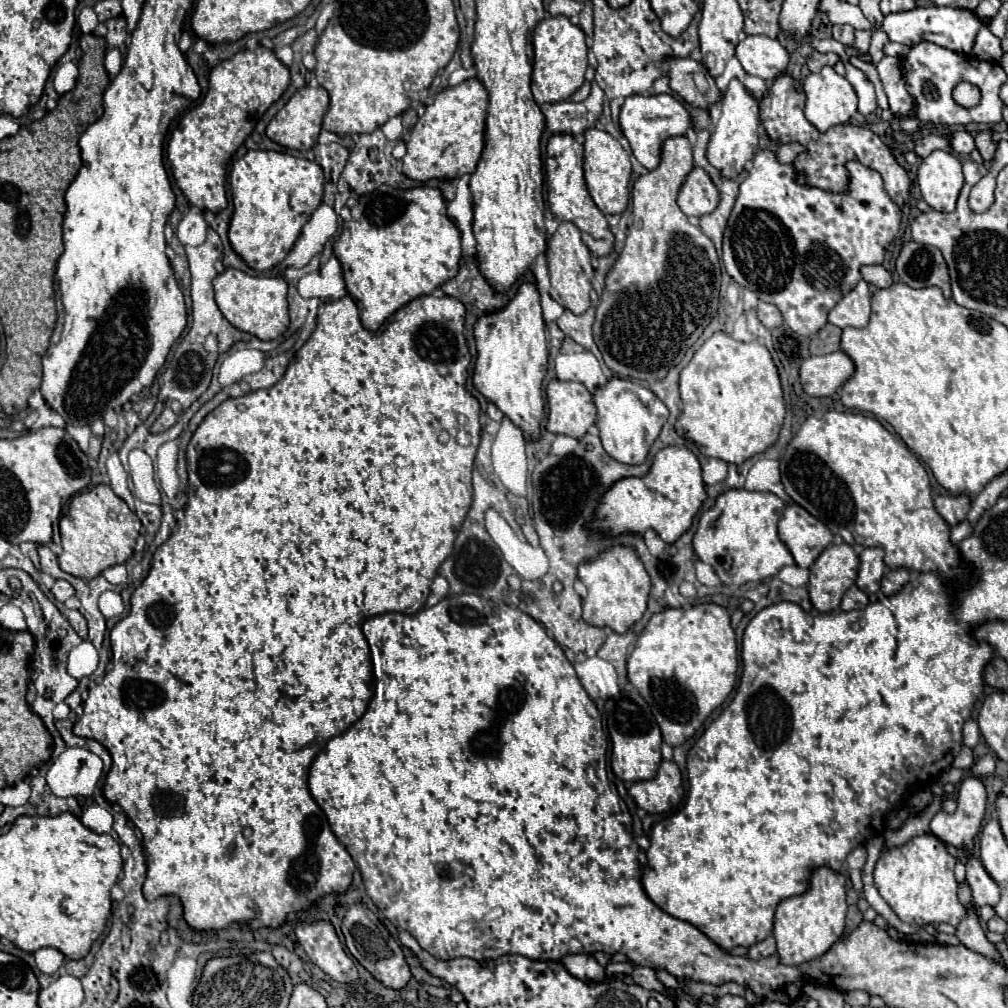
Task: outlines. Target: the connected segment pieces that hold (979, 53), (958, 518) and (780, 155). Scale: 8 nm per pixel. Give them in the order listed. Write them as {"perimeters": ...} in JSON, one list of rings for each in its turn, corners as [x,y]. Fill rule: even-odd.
{"perimeters":[[[[982,26],[978,36],[976,36],[976,42],[974,42],[974,48],[970,52],[972,56],[980,58],[980,60],[988,60],[988,62],[998,62],[1000,56],[1002,56],[1002,48],[1000,48],[1000,38],[996,38],[988,26]]],[[[944,494],[944,496],[936,496],[934,504],[936,510],[942,514],[942,518],[950,524],[956,526],[958,522],[962,522],[970,510],[970,498],[966,494]]],[[[797,142],[792,144],[779,145],[775,149],[775,154],[780,163],[790,164],[794,161],[800,152],[804,151],[804,147]]]]}

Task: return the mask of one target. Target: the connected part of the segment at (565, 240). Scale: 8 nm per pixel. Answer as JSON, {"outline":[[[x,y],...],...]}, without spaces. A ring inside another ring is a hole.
{"outline":[[[560,222],[558,230],[548,242],[548,272],[550,272],[550,296],[574,314],[584,314],[590,308],[590,290],[592,290],[592,264],[590,250],[580,238],[580,230],[572,222]]]}

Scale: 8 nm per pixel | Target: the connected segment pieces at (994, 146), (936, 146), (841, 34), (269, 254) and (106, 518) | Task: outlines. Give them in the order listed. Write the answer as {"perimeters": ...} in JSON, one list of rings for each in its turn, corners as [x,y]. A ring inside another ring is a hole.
{"perimeters":[[[[988,128],[988,130],[982,130],[982,132],[978,132],[976,134],[976,148],[978,148],[978,152],[980,152],[980,156],[984,158],[984,160],[990,160],[992,156],[994,156],[994,152],[998,150],[998,142],[994,142],[994,138],[992,138],[992,130]]],[[[930,134],[930,136],[922,136],[914,142],[914,152],[920,156],[920,158],[926,158],[930,152],[934,150],[950,150],[950,144],[944,136],[936,136],[936,134]]],[[[844,24],[844,26],[834,26],[832,36],[834,36],[838,42],[842,42],[844,46],[854,44],[854,28],[852,28],[850,24]]],[[[250,150],[232,164],[230,186],[232,186],[232,204],[234,204],[234,212],[228,228],[230,246],[252,270],[266,272],[286,258],[296,238],[300,236],[302,226],[308,222],[312,212],[320,206],[322,192],[324,192],[324,176],[322,176],[322,168],[318,168],[316,162],[282,154],[282,152]]],[[[98,484],[90,490],[72,496],[68,514],[60,517],[58,523],[64,548],[58,556],[58,564],[64,572],[82,580],[92,580],[94,576],[102,574],[102,570],[116,564],[124,564],[132,556],[136,538],[142,528],[138,516],[106,484]]]]}

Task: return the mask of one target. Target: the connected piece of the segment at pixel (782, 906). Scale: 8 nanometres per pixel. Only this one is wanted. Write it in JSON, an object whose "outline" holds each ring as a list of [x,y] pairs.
{"outline":[[[828,866],[814,868],[810,872],[808,890],[782,900],[776,908],[774,938],[782,964],[794,966],[822,956],[842,936],[846,928],[846,910],[846,878]]]}

